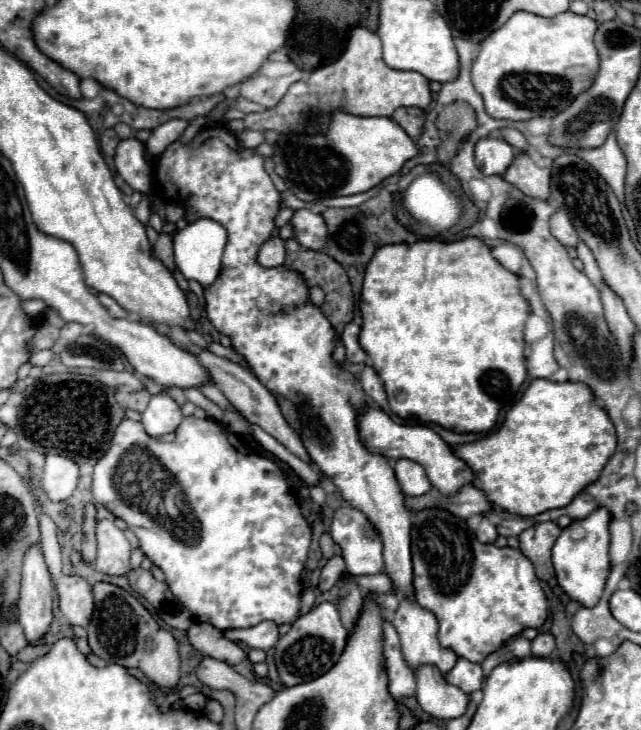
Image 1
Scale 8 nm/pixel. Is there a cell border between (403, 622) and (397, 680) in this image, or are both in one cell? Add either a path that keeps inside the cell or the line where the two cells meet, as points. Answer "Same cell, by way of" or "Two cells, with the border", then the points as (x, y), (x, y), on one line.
Two cells, with the border (388, 617), (398, 633), (402, 654), (408, 666), (414, 670)

